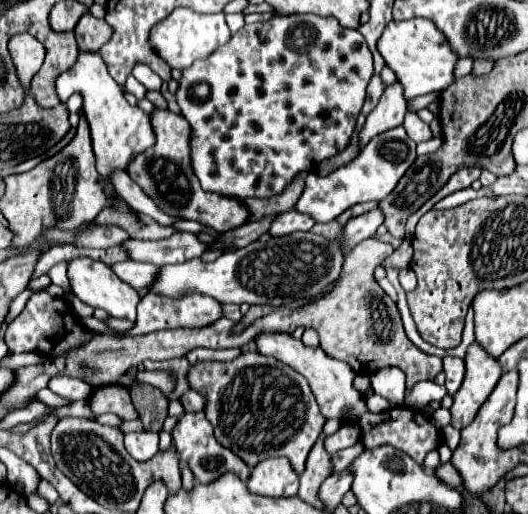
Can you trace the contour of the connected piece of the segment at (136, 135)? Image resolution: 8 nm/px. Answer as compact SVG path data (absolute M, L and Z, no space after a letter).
M85 51L79 53L77 63L69 71L61 73L61 77L57 77L57 93L61 95L63 103L73 93L81 93L85 97L85 119L91 127L97 169L107 181L107 191L113 193L109 173L113 169L125 169L137 153L143 153L145 149L153 145L153 131L149 125L149 115L141 111L139 107L131 107L125 101L121 87L109 77L109 71L99 53L85 53Z

